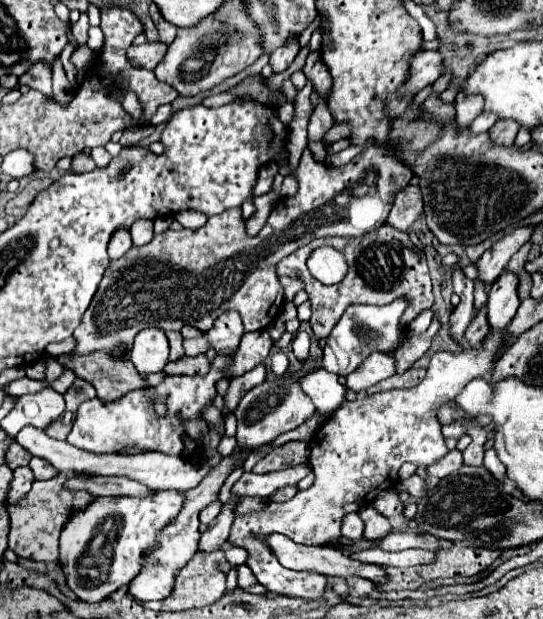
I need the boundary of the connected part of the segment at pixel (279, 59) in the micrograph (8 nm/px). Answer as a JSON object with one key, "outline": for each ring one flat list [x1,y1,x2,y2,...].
{"outline":[[295,41,295,45,287,45,287,49,277,49,277,51,269,57,269,65,271,65,273,73,285,71,285,69,293,63,293,59,297,57,297,53,299,53,299,43,297,43,297,41]]}

